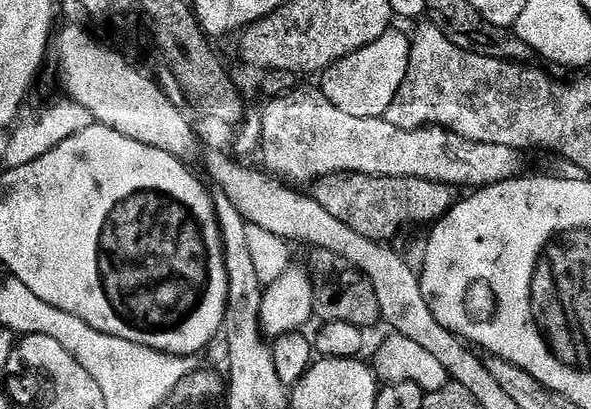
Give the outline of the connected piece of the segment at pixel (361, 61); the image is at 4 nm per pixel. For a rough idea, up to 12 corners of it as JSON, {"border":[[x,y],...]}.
{"border":[[388,30],[323,72],[342,113],[387,116],[411,38]]}

